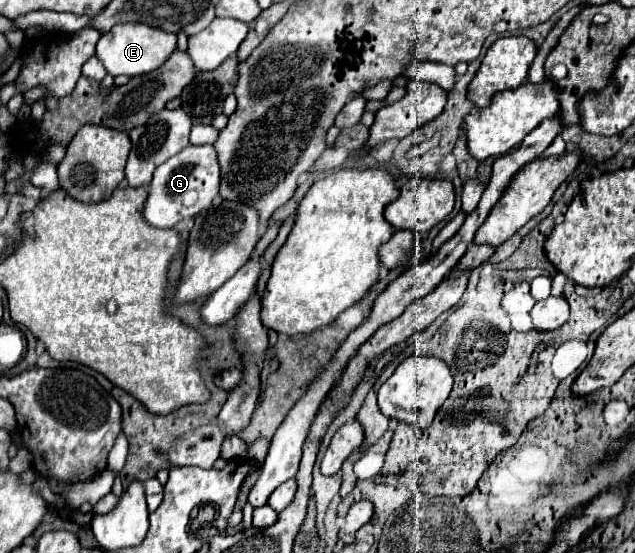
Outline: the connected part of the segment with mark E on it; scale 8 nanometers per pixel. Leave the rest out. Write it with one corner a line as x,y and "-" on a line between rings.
121,24
121,26
115,26
111,32
101,34
97,42
97,58
105,66
107,74
111,74
113,78
115,76
133,78
133,76
149,74
159,66
163,66
169,54
175,52
175,48
177,48
175,34
167,34
159,28
151,28
145,24

